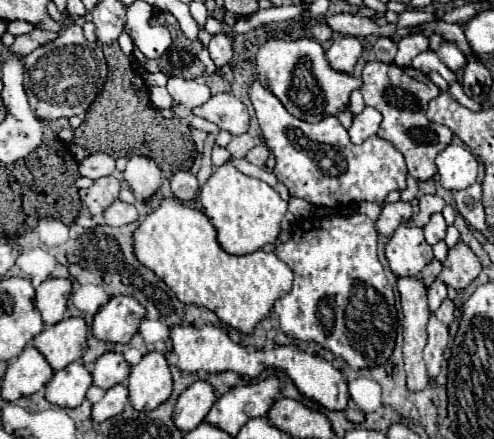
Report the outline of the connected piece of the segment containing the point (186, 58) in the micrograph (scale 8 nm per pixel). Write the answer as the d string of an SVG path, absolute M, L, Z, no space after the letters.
M156 13L152 17L152 25L166 25L172 33L172 45L170 49L158 57L158 59L146 59L146 57L136 57L138 63L150 71L150 73L164 73L168 77L184 77L184 79L194 79L204 73L204 65L198 59L198 53L202 51L200 39L190 41L182 37L178 29L178 21L170 13Z

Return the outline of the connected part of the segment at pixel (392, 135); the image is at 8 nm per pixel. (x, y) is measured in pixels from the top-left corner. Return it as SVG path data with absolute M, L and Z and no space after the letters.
M372 61L372 63L366 63L366 67L362 71L360 91L362 91L364 103L368 107L378 109L384 117L382 125L378 129L378 137L392 143L404 155L408 173L414 179L420 179L420 181L432 179L438 171L438 167L434 163L436 155L440 151L444 151L454 137L452 133L442 133L446 129L442 125L428 121L424 115L428 101L438 97L440 89L428 79L426 73L422 73L414 67L398 67L394 63Z

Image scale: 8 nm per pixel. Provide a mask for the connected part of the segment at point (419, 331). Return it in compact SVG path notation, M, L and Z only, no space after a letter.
M406 275L398 277L398 292L403 313L404 363L408 375L408 389L420 391L428 385L428 373L422 359L422 349L426 345L426 321L430 309L426 303L426 285L420 277Z

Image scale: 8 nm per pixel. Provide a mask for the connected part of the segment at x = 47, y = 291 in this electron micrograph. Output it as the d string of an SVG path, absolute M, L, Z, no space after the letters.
M50 277L36 287L36 307L46 325L54 325L64 317L72 281L64 277Z

